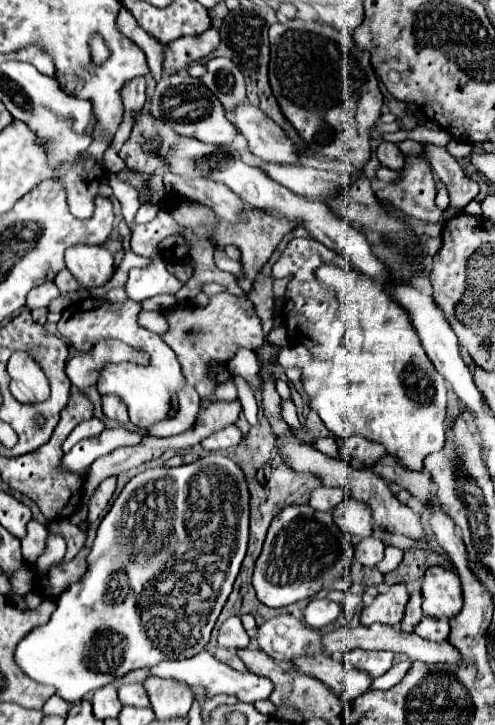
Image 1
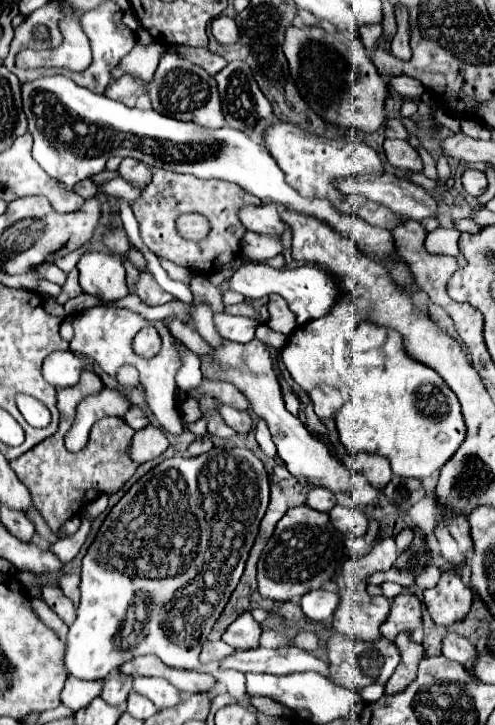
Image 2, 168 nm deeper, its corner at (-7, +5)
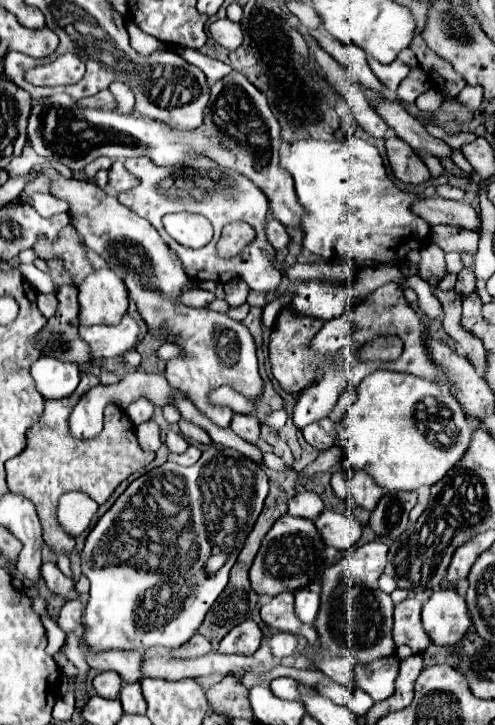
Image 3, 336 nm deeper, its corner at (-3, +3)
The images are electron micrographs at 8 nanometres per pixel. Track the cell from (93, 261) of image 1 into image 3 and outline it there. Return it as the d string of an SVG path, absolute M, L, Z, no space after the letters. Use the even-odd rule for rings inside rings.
M95 269L79 285L79 305L79 323L117 325L127 313L129 293L115 271Z

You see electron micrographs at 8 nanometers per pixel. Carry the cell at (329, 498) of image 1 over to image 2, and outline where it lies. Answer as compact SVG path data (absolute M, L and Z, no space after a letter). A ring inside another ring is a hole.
M313 487L307 493L307 501L305 501L305 505L315 511L329 511L335 503L337 503L335 495L331 491L327 491L325 487Z

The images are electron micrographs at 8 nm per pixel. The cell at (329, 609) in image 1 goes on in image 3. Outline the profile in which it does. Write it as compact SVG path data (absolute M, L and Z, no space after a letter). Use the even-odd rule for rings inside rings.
M299 589L295 593L295 613L303 623L315 623L317 611L319 611L321 595L313 593L309 589Z

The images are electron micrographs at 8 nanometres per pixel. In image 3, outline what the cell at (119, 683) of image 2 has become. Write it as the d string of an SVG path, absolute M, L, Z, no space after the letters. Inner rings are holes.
M99 673L95 679L93 679L93 687L95 687L95 693L99 697L105 697L105 699L117 699L119 693L121 693L121 687L123 687L123 679L117 675L117 673Z

